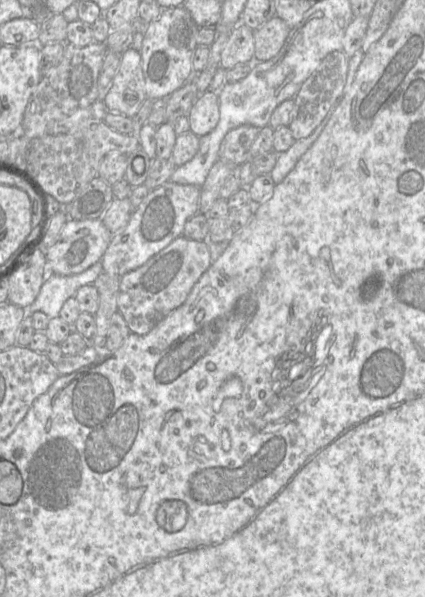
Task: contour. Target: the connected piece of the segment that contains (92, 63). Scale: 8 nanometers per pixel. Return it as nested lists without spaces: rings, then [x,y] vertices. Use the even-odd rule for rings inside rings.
[[[93,41],[92,43],[90,43],[89,45],[87,45],[85,47],[77,47],[73,44],[66,43],[65,48],[64,48],[63,58],[62,58],[61,62],[55,68],[50,69],[47,73],[43,74],[42,79],[40,80],[39,84],[37,85],[33,94],[31,95],[28,103],[27,103],[24,115],[23,115],[22,124],[20,126],[20,133],[29,140],[34,139],[34,138],[40,138],[43,136],[56,136],[56,135],[47,135],[47,124],[49,122],[55,122],[56,120],[61,120],[64,117],[72,114],[78,108],[84,108],[84,107],[92,104],[96,100],[101,99],[102,93],[100,92],[100,89],[98,86],[98,79],[99,79],[100,70],[102,68],[104,59],[106,57],[106,54],[108,53],[108,51],[109,50],[107,48],[107,45],[105,43],[100,43],[100,42]]]

